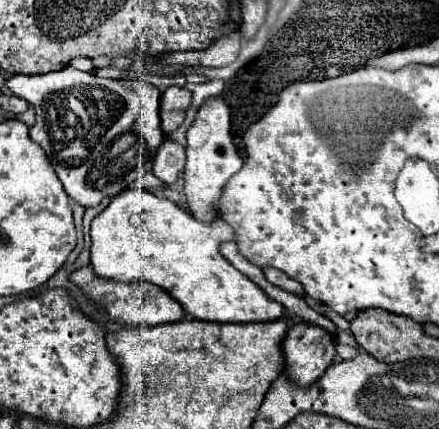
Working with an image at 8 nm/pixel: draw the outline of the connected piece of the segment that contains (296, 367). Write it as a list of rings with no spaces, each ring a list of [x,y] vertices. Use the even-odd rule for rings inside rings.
[[[298,322],[290,326],[282,350],[286,358],[284,372],[300,386],[308,386],[334,362],[336,342],[328,330],[316,324]]]

